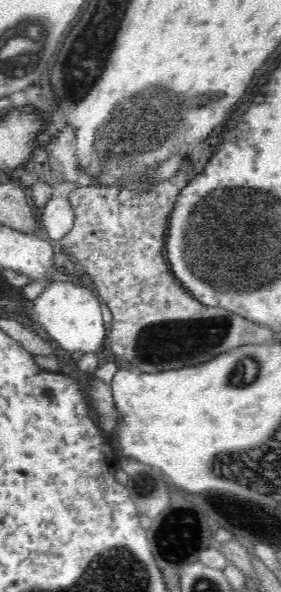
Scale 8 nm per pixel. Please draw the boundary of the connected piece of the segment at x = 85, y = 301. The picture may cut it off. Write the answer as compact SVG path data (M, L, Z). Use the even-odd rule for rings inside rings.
M54 281L48 284L33 301L33 317L44 325L50 337L61 349L74 352L96 353L101 350L107 334L107 326L102 321L101 301L85 286L70 281Z

